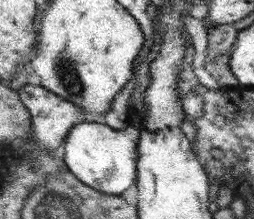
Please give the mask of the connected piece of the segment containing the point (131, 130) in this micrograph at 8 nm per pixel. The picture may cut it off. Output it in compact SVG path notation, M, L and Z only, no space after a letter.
M87 120L84 123L79 123L74 126L67 137L64 144L64 151L62 155L66 158L66 162L75 176L81 182L113 196L122 195L127 188L131 188L138 180L138 160L139 160L139 140L141 138L141 131L139 128L129 124L127 128L117 129L106 125L103 121Z

